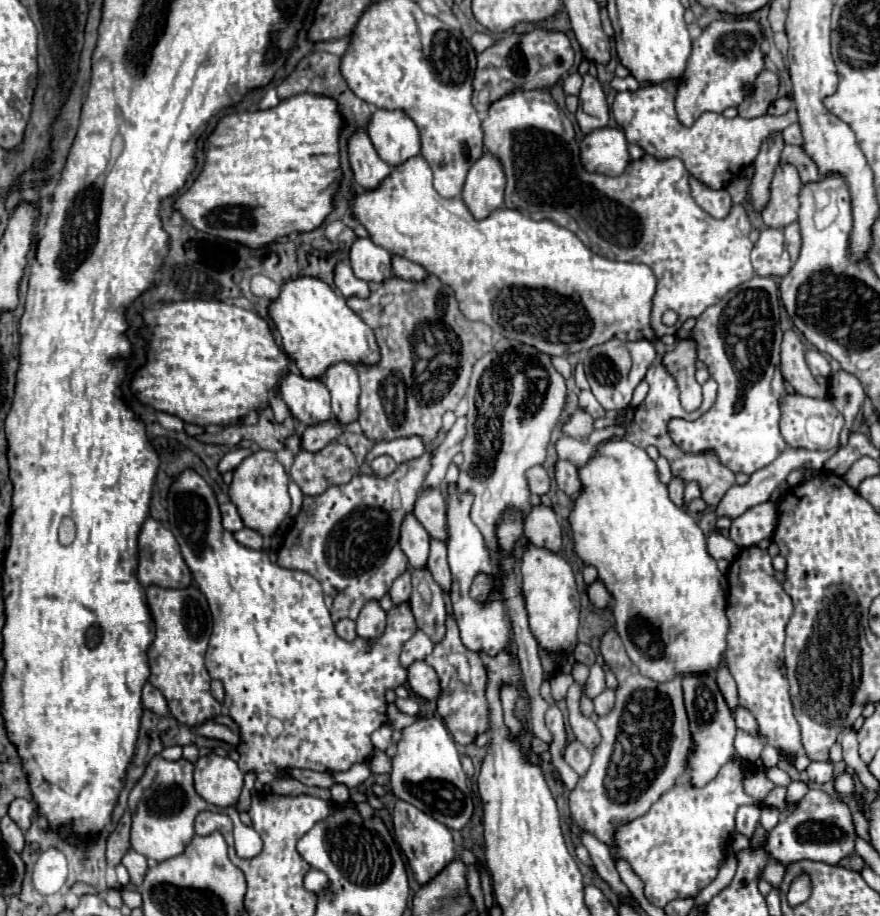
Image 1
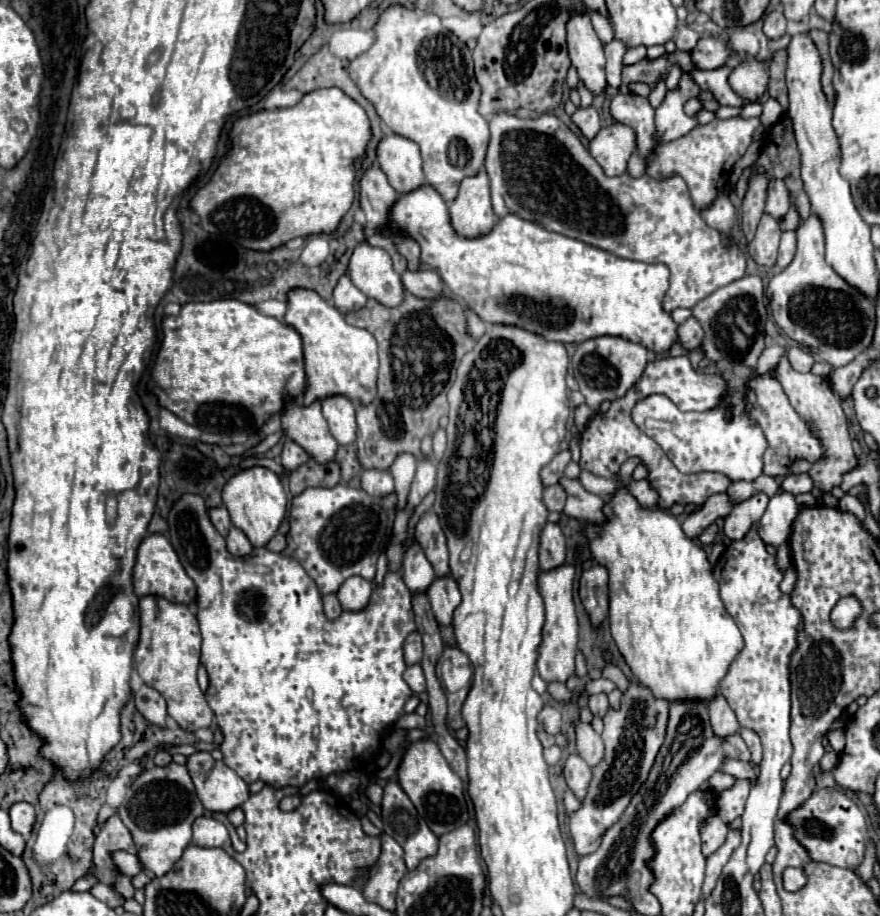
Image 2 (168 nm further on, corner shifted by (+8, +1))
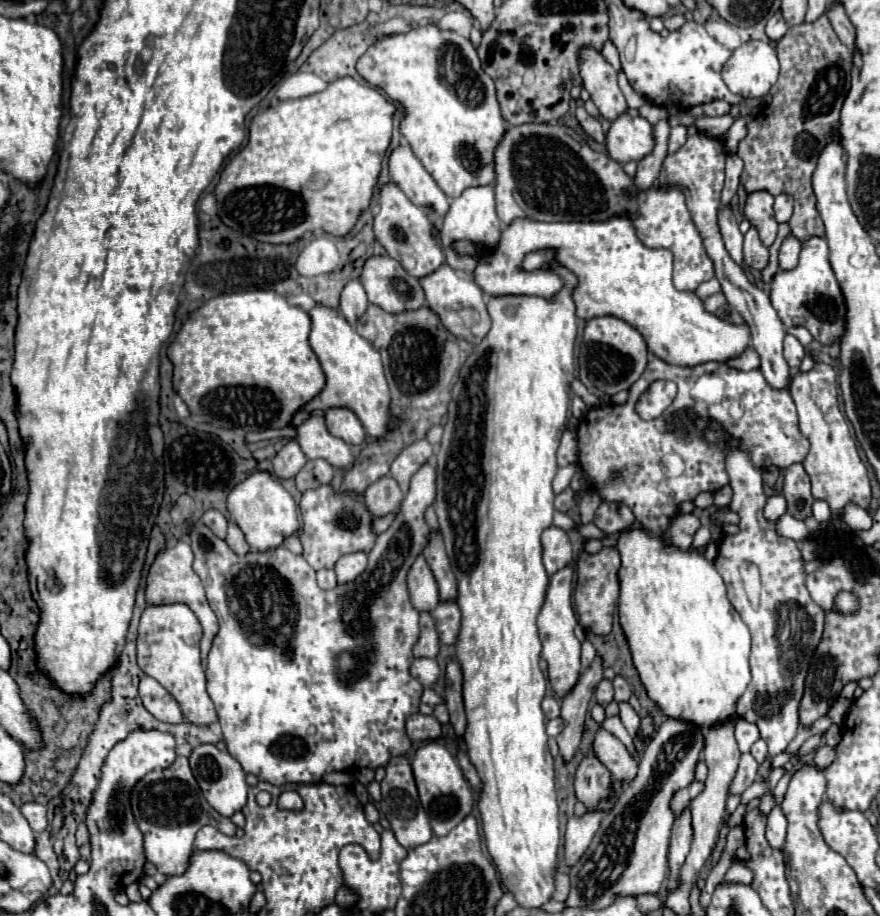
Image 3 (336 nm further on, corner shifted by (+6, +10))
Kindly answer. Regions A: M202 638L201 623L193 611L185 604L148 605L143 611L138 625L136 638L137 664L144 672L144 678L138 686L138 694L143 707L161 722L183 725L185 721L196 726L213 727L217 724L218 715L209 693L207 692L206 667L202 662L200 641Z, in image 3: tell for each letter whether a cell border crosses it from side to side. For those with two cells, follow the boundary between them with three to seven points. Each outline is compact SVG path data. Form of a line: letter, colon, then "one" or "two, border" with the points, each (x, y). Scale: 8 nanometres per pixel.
A: two, border (144, 675), (154, 677), (176, 699), (185, 720)

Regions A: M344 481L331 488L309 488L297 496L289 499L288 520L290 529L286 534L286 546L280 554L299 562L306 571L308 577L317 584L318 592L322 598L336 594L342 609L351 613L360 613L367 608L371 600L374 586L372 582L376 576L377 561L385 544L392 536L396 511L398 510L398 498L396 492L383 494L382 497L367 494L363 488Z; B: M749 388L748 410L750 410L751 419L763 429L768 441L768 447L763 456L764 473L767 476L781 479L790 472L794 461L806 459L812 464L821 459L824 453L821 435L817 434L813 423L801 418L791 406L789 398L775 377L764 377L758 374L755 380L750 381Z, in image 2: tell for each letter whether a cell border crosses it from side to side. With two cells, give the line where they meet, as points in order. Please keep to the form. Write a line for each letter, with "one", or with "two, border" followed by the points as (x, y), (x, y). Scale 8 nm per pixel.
A: two, border (371, 582), (362, 576), (350, 576), (338, 588), (336, 594)
B: one

